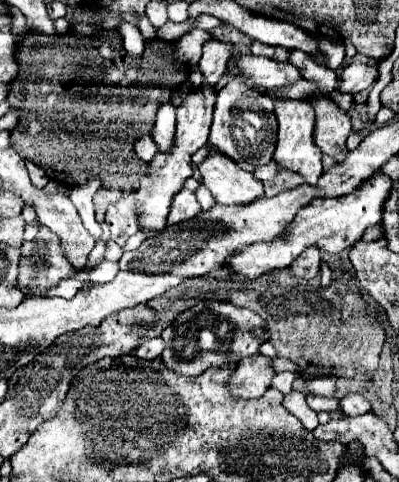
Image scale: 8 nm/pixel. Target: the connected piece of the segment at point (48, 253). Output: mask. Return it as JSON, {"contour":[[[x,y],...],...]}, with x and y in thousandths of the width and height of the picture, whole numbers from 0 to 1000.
{"contour":[[[110,473],[95,498],[55,506],[55,535],[45,544],[45,598],[60,602],[65,618],[110,614],[125,598],[155,581],[190,573],[195,560],[170,544],[155,523],[150,494]]]}

